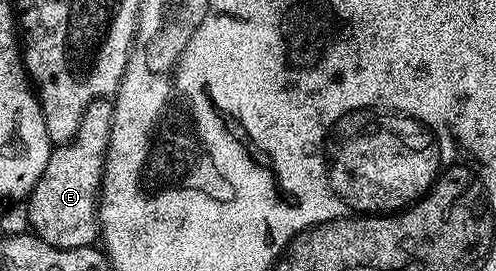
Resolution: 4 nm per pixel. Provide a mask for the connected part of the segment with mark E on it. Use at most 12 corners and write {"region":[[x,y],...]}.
{"region":[[93,101],[51,152],[25,202],[57,249],[100,237],[102,168],[114,122]]}

